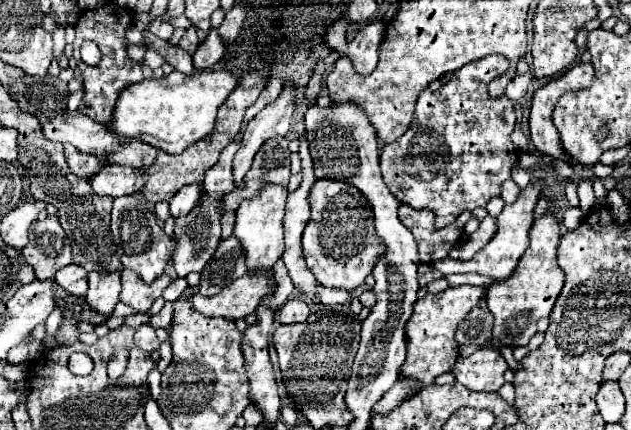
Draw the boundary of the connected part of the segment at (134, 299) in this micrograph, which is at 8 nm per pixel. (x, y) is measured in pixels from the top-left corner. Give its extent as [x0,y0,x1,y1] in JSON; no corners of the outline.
[121,269,171,313]

